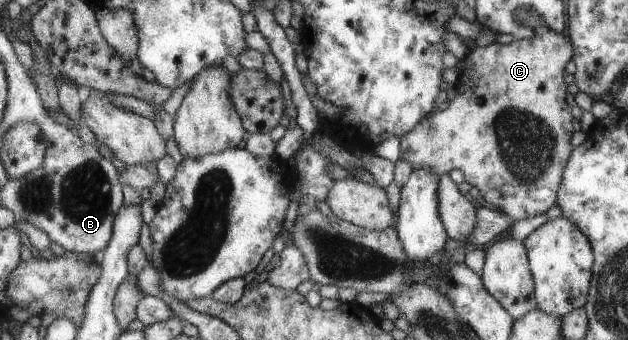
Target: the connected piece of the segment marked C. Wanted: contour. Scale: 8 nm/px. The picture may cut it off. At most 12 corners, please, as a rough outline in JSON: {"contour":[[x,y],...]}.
{"contour":[[566,34],[467,50],[397,145],[511,220],[571,152]]}

